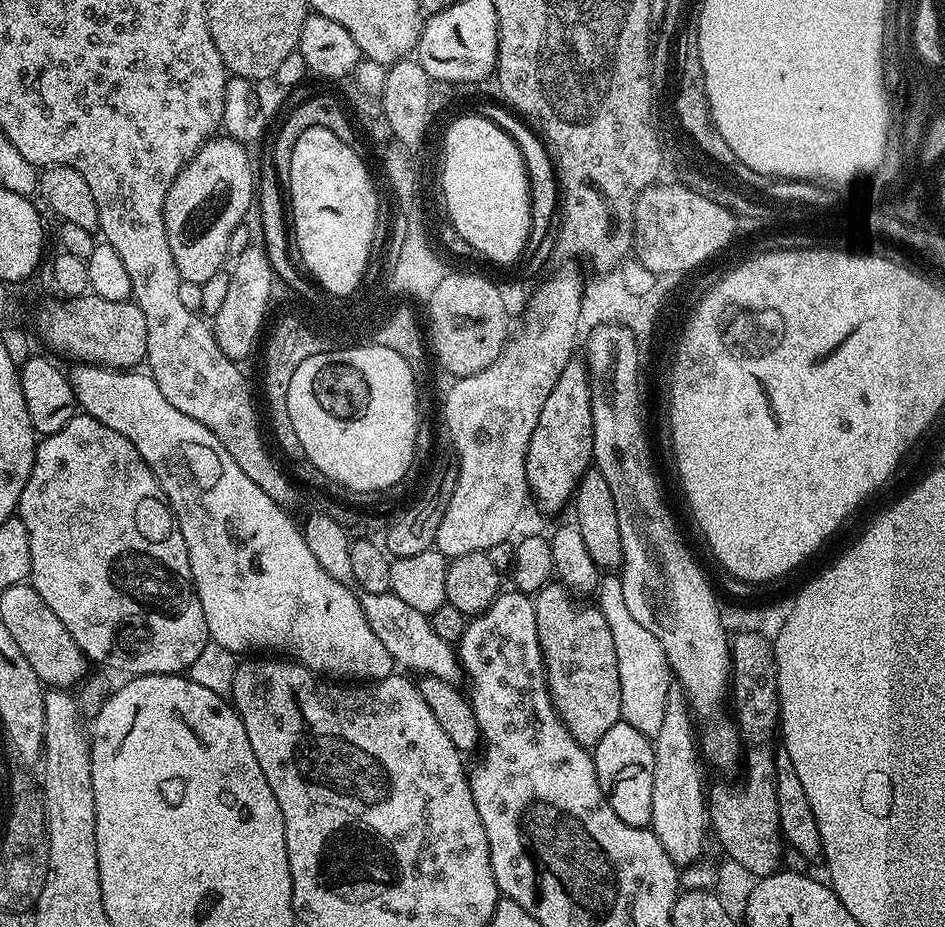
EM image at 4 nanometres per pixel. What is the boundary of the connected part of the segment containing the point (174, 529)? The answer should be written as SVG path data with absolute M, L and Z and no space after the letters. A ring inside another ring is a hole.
M77 414L70 418L70 422L66 422L66 426L62 426L62 430L58 430L54 434L43 437L36 446L34 466L30 470L30 478L26 478L26 490L22 490L18 515L21 522L26 526L26 534L30 534L30 558L32 559L32 574L30 577L31 586L34 590L38 590L42 602L46 602L46 606L50 606L50 610L54 610L54 614L58 614L58 618L62 621L62 626L66 626L70 638L74 638L74 642L78 642L78 646L84 652L85 657L87 657L93 665L103 666L105 668L116 668L118 671L127 674L129 677L174 676L189 671L192 663L194 663L195 659L198 658L199 654L202 653L203 648L206 647L210 641L208 638L206 618L202 614L202 602L198 602L196 587L192 585L192 571L188 565L186 542L182 538L180 528L176 524L176 517L172 515L172 510L168 507L168 502L161 493L160 483L156 481L156 475L150 470L150 466L146 466L146 462L138 454L138 450L134 450L134 446L131 442L126 438L122 438L122 434L118 434L118 430L110 430L110 426L102 426L102 422L98 422L92 416Z

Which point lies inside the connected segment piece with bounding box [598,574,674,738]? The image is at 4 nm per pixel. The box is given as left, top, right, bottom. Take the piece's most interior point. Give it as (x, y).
(643, 669)

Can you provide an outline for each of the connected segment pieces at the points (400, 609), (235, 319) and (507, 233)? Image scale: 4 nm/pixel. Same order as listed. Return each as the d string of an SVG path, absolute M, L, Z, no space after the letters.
M392 591L386 594L370 594L360 592L360 605L366 614L366 622L370 622L370 630L378 634L378 642L390 650L393 661L400 664L409 673L416 672L420 676L437 676L455 685L461 679L462 669L457 649L448 644L434 632L431 619L422 615L414 606L402 602Z
M253 208L244 216L244 225L251 234L251 245L235 257L234 268L229 273L229 292L226 294L218 314L212 318L212 329L219 348L230 360L244 361L248 357L260 334L272 294L272 284L276 282L272 263L264 246L263 228L259 209Z
M477 118L477 120L453 119L447 126L446 143L443 151L446 154L446 200L452 204L452 216L458 221L460 231L457 232L473 247L474 253L482 254L488 260L496 264L513 264L524 255L524 249L528 243L528 231L530 230L530 198L528 197L528 175L524 169L524 159L515 144L502 129L497 128L494 122Z

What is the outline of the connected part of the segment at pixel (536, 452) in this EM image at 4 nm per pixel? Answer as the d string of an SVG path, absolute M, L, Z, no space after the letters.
M570 360L559 375L558 382L538 414L538 424L534 427L525 456L529 493L540 503L544 512L556 512L567 500L569 503L575 497L580 479L593 463L592 381L589 365L580 360Z

